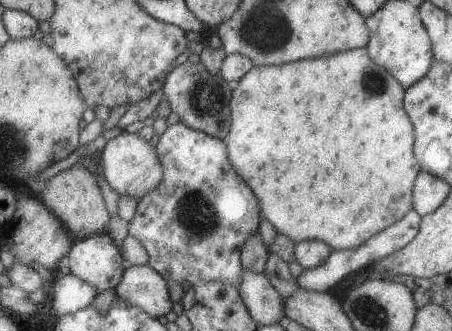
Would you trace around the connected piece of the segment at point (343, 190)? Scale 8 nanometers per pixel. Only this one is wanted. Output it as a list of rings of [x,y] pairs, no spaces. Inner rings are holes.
[[[367,48],[345,50],[309,61],[289,62],[287,65],[279,65],[279,67],[254,65],[251,71],[248,71],[247,75],[243,75],[243,79],[240,79],[238,83],[237,89],[232,91],[230,101],[232,124],[226,140],[228,160],[253,190],[263,217],[275,227],[277,234],[287,236],[295,243],[319,240],[330,245],[332,250],[354,250],[363,245],[370,237],[405,217],[405,214],[413,209],[412,187],[417,175],[422,171],[422,167],[414,154],[414,125],[409,121],[409,116],[404,108],[406,89],[384,67],[373,63]]]

